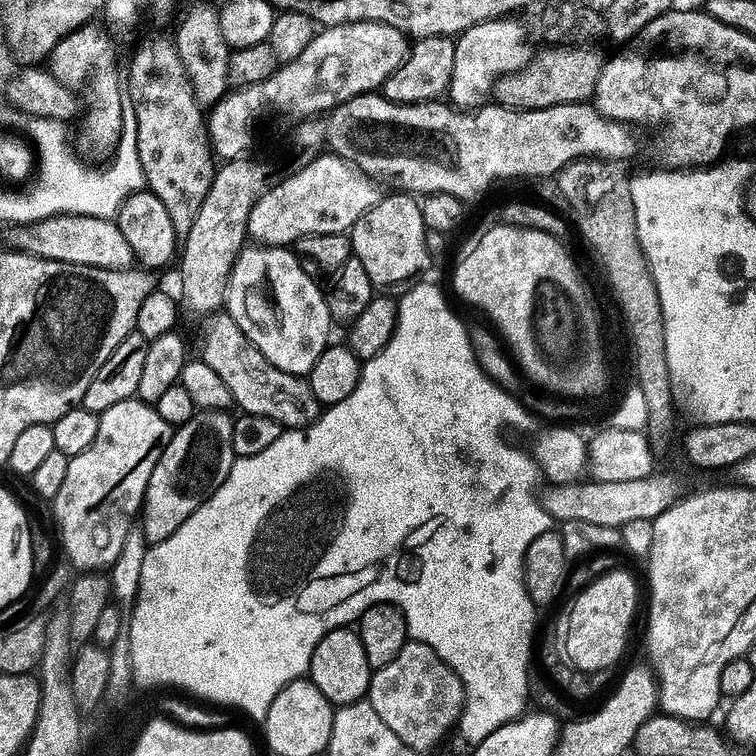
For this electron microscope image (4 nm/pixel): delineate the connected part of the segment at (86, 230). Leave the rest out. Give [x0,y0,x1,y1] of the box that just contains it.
[6,212,133,270]

